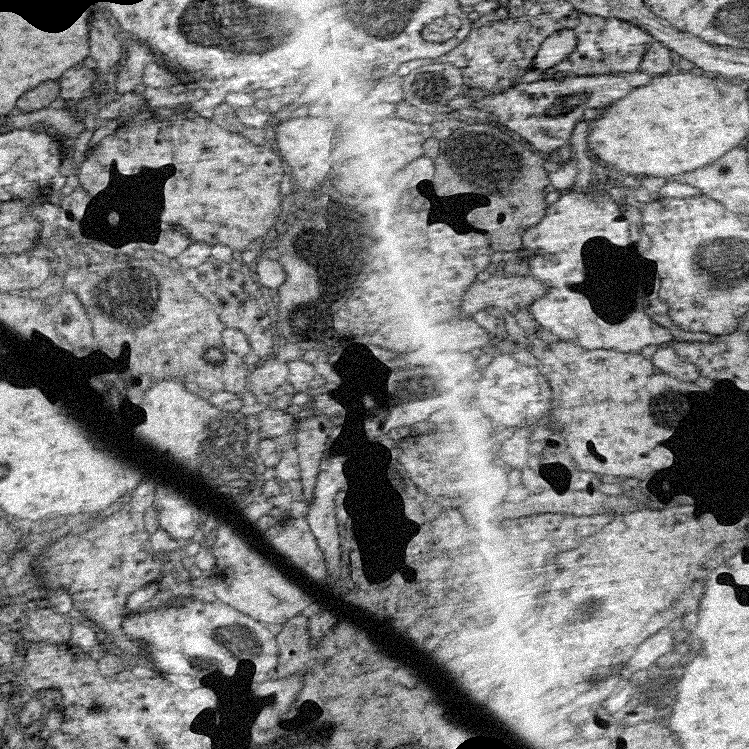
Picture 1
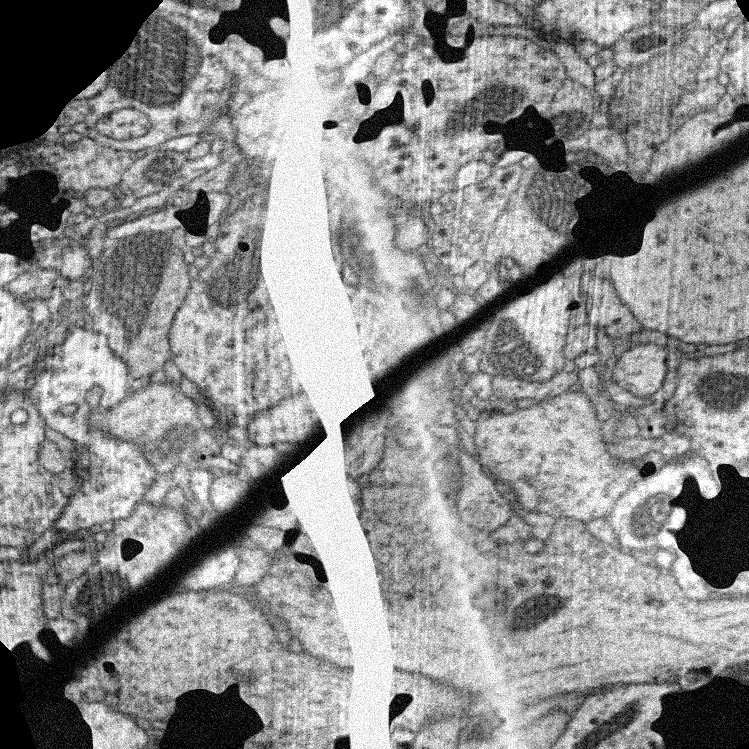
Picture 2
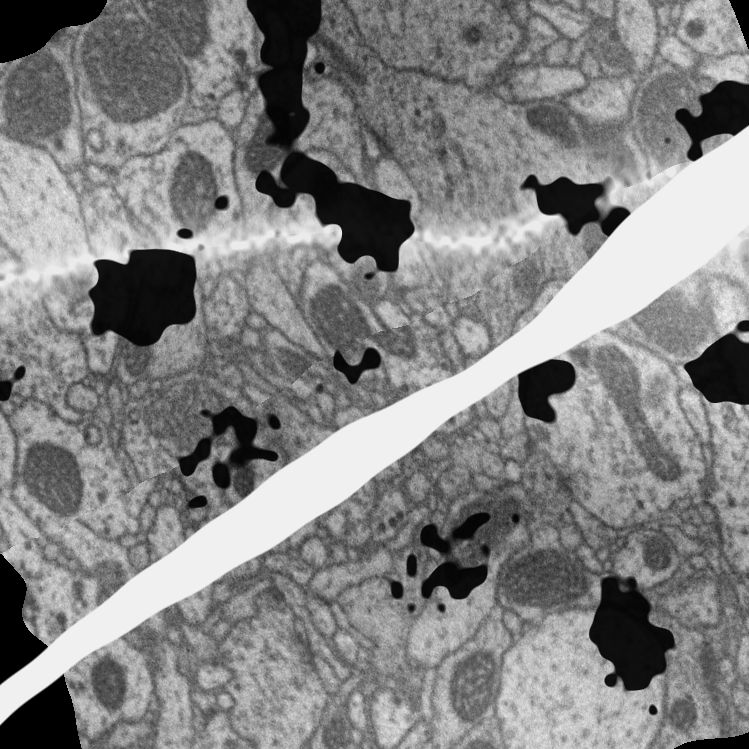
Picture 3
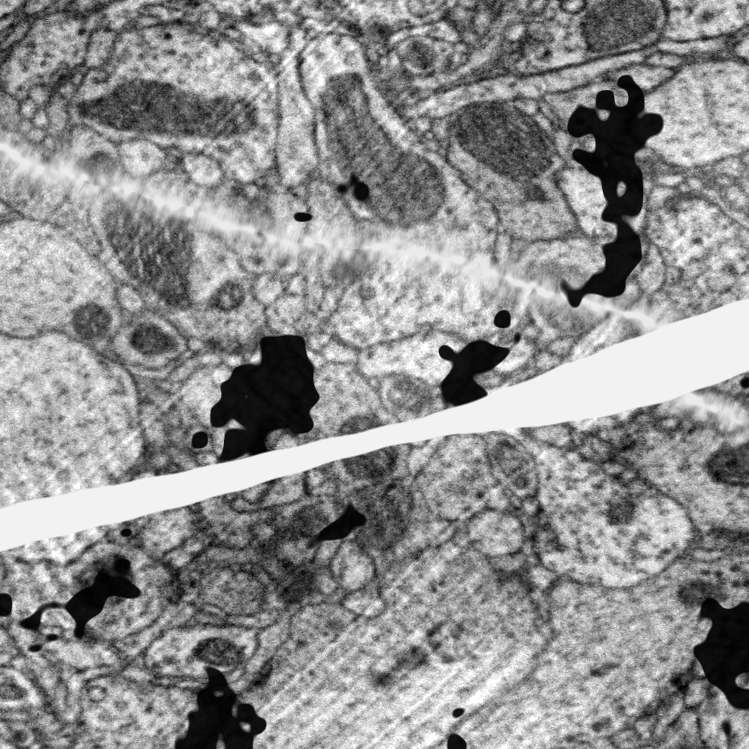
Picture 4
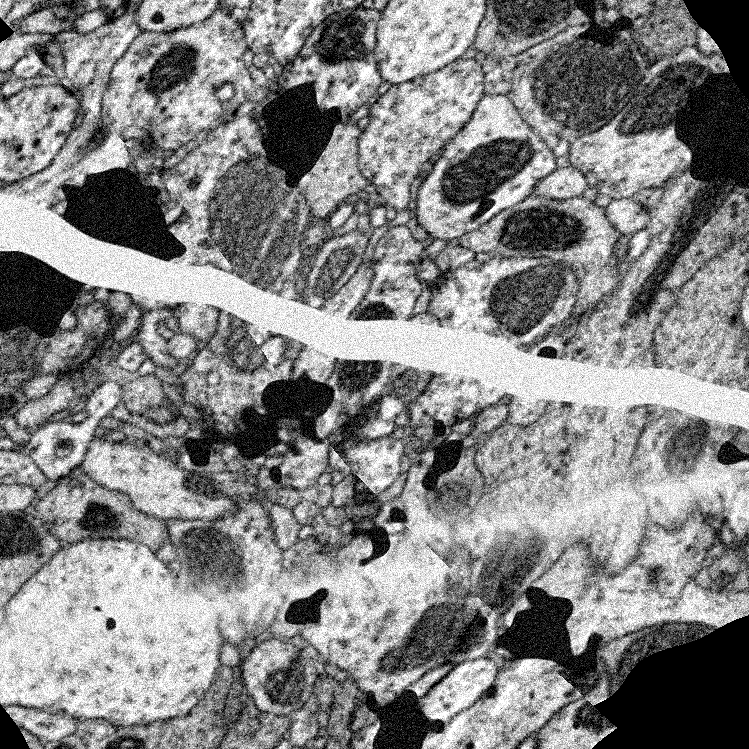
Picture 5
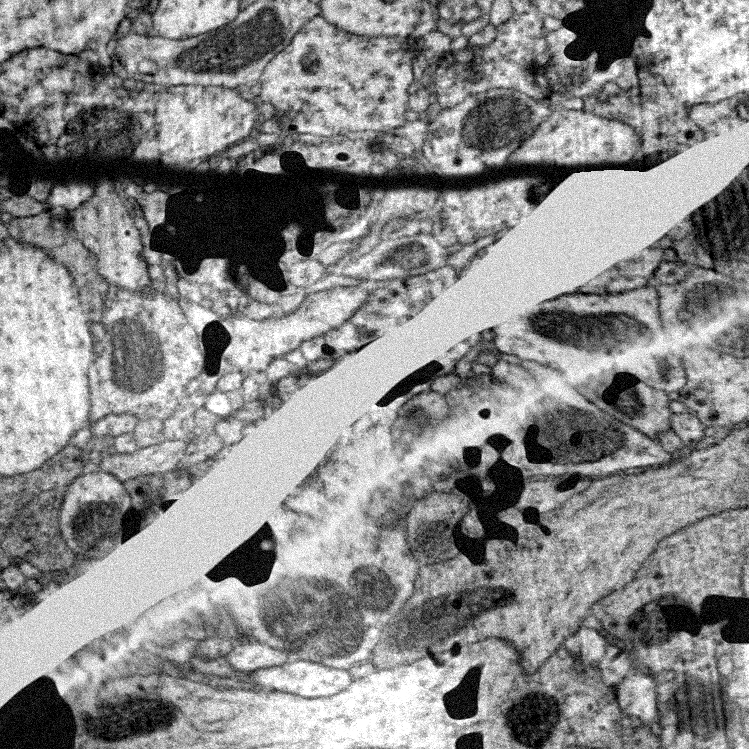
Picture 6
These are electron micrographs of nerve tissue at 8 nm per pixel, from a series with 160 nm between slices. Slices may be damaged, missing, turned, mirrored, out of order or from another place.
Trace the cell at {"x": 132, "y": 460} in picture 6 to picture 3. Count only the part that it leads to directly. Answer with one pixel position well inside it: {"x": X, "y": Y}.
{"x": 594, "y": 532}

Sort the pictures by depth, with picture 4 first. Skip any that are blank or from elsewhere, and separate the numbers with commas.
4, 2, 1, 3, 5, 6

